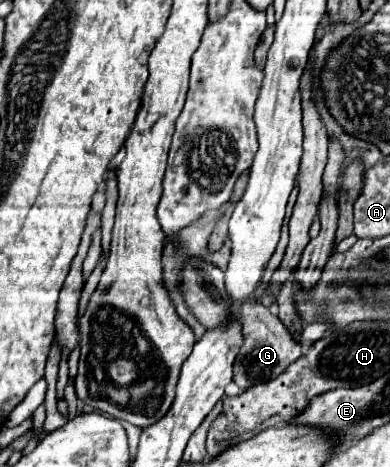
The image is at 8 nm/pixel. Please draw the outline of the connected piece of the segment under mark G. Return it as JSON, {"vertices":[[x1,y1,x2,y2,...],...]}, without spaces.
{"vertices":[[248,300,244,308,240,308,240,318,242,318,242,332,244,332,244,344,238,352,238,358,234,362,234,382,248,390,248,386,272,380,280,376,292,362,296,362,302,354,300,342,292,338,288,328,280,322,280,318,270,312,266,306,260,302]]}

